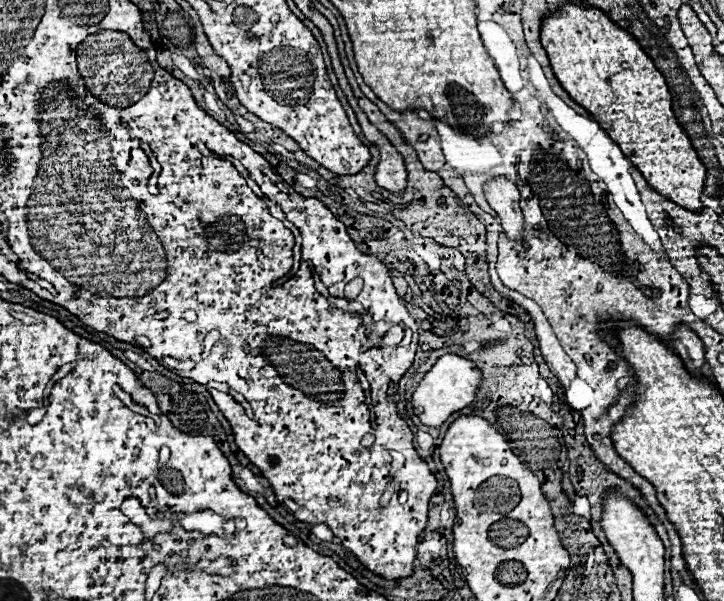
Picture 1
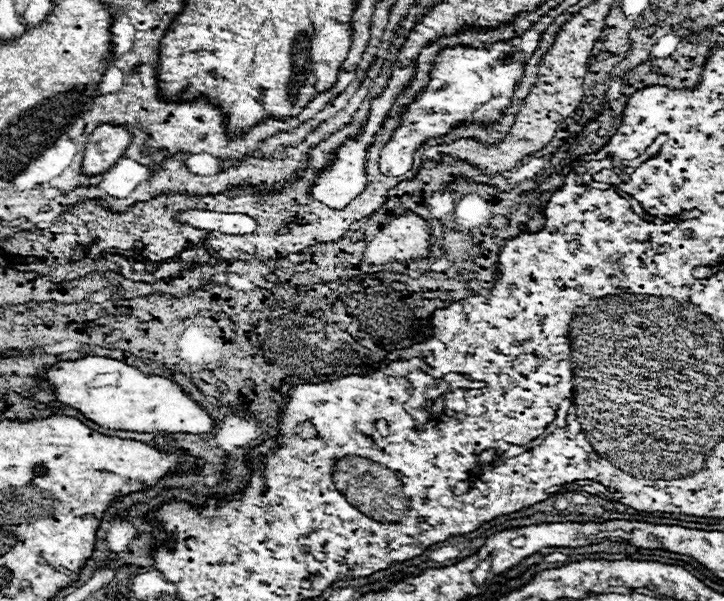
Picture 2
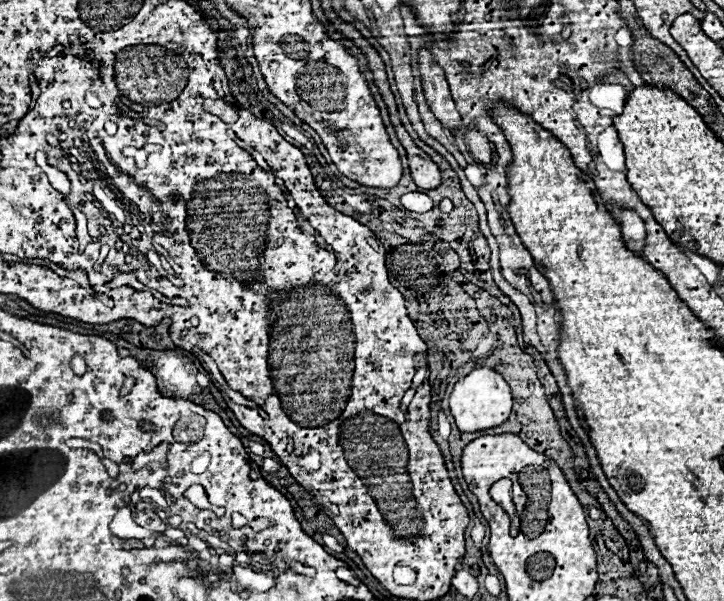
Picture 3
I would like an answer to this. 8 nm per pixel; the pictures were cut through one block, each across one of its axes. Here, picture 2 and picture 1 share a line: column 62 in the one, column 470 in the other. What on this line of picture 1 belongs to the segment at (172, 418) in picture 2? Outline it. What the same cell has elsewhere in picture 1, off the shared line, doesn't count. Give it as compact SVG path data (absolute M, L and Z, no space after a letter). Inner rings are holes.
M446 354L430 368L430 372L424 376L420 386L416 388L416 392L412 396L414 414L422 420L422 424L426 424L430 428L440 428L454 412L458 412L474 402L474 398L480 390L480 384L482 384L482 372L478 370L478 366L472 360L466 360L456 354Z

